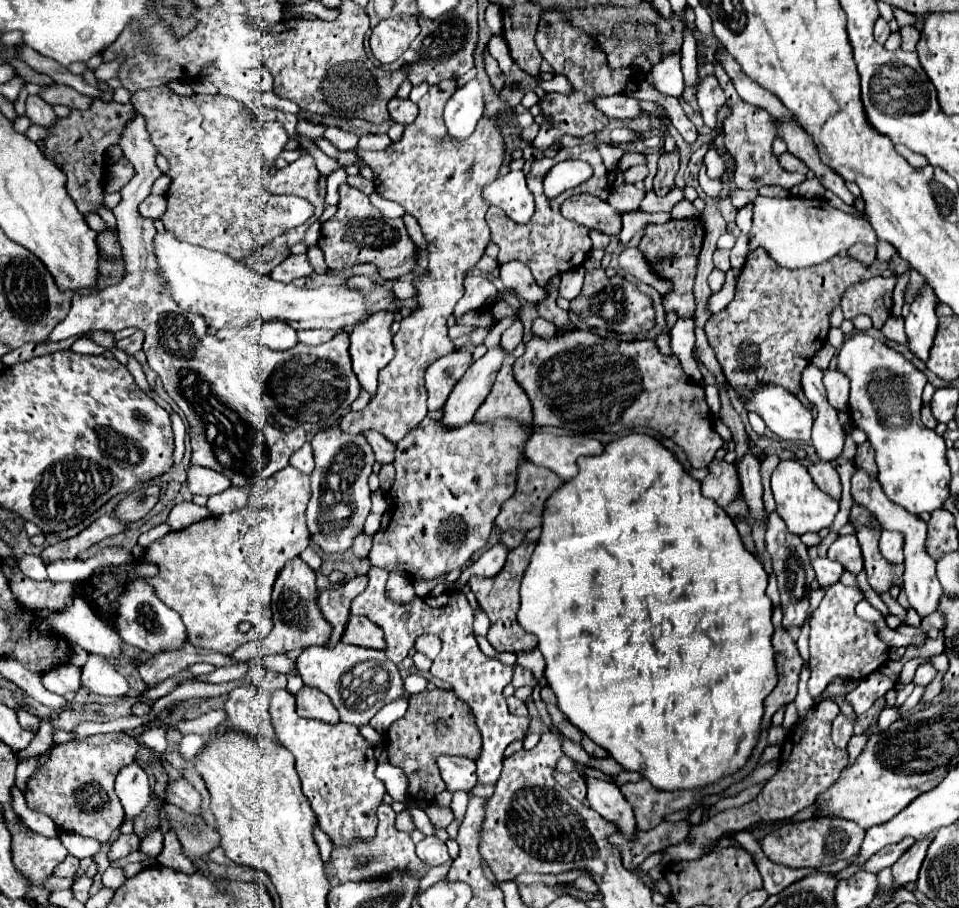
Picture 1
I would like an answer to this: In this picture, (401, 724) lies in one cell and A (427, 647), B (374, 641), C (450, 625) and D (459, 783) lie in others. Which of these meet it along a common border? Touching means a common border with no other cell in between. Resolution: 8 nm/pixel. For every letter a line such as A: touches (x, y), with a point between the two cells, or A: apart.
A: apart
B: apart
C: touches (474, 720)
D: touches (449, 755)

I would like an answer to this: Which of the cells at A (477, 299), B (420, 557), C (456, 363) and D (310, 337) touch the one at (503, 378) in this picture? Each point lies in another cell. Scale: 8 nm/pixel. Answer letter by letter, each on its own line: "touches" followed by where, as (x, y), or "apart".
A: apart
B: touches (504, 417)
C: apart
D: apart

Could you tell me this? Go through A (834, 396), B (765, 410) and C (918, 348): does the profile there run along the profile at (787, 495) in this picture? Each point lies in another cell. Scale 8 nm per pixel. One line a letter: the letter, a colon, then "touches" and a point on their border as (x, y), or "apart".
A: apart
B: apart
C: apart

